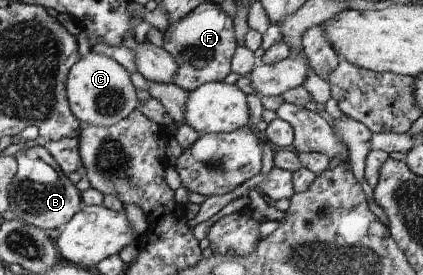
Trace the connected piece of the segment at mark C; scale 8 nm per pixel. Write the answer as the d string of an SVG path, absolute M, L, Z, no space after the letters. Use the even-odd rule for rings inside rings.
M92 49L71 67L66 88L71 109L82 125L110 127L130 116L138 107L138 97L126 69L116 60Z

